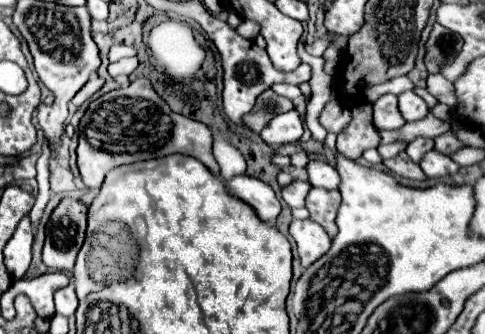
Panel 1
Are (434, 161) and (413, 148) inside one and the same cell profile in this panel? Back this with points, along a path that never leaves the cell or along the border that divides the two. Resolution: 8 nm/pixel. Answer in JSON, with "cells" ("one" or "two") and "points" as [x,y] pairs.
{"cells":"two","points":[[419,163],[420,159],[422,159],[422,157],[428,151],[431,151],[435,148]]}

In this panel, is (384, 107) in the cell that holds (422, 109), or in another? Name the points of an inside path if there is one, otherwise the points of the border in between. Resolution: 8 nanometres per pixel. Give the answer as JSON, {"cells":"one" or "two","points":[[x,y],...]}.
{"cells":"two","points":[[398,96],[398,107],[400,113],[402,113],[402,117],[404,117],[404,119],[407,122]]}

